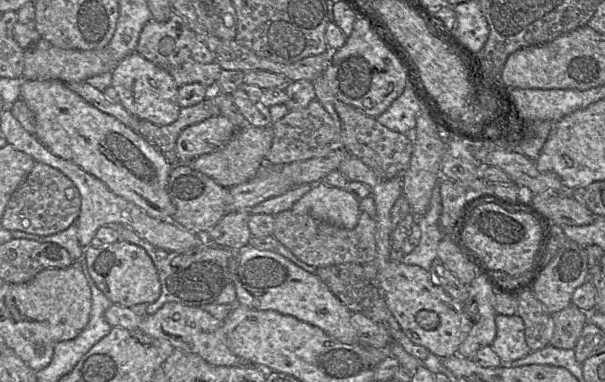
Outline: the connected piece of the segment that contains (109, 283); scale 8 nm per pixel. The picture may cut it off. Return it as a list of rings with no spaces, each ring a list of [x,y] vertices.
[[[122,239],[101,247],[88,246],[84,251],[87,270],[96,286],[112,304],[131,308],[137,304],[150,304],[161,295],[157,269],[147,252]]]

